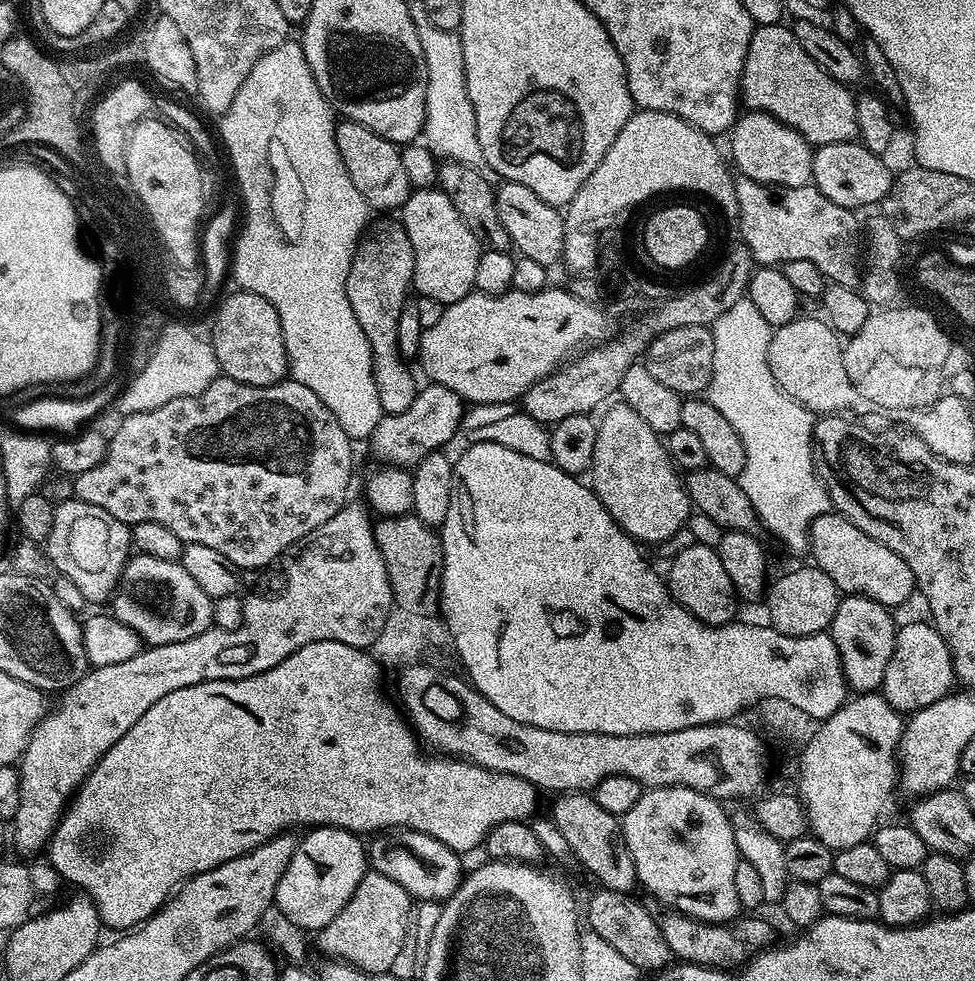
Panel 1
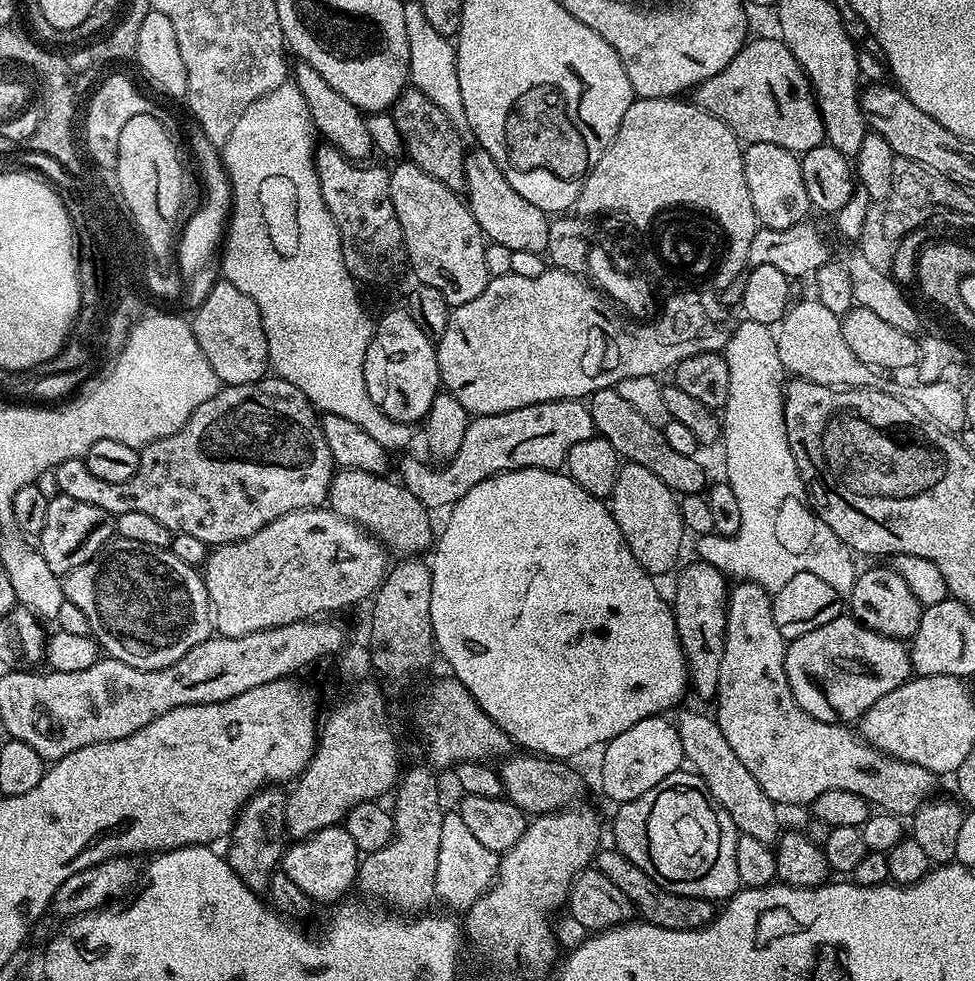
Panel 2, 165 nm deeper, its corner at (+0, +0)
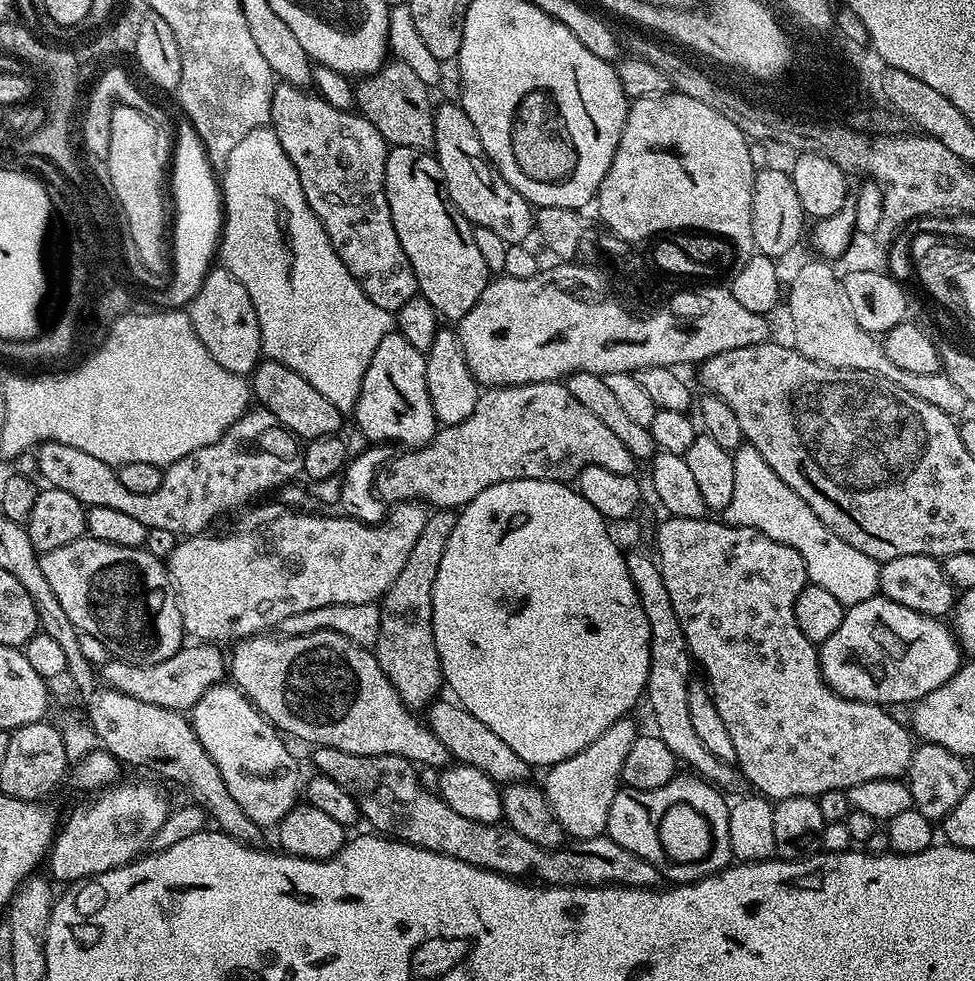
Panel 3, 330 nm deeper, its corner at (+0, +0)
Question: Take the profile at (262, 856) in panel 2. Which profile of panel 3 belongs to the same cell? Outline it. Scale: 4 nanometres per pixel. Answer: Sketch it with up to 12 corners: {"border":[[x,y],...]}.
{"border":[[238,687],[190,710],[231,797],[261,829],[302,792],[285,737]]}

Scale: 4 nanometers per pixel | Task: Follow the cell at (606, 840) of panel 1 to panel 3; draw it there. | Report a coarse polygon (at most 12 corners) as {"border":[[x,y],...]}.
{"border":[[451,699],[426,725],[455,763],[498,786],[523,784],[530,765]]}

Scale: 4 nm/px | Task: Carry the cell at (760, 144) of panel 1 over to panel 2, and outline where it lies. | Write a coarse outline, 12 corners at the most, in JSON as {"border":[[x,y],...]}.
{"border":[[743,149],[757,221],[786,230],[810,212],[797,153]]}

